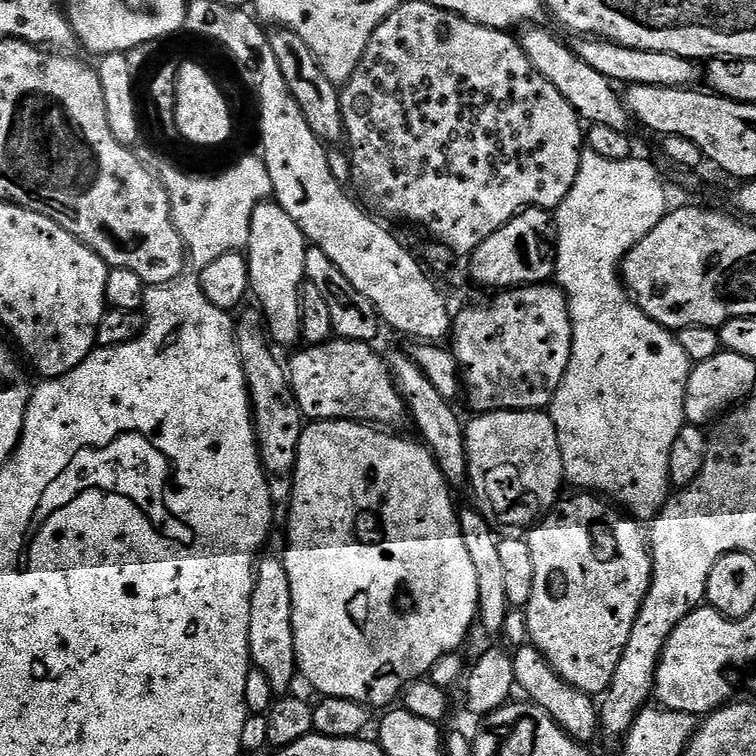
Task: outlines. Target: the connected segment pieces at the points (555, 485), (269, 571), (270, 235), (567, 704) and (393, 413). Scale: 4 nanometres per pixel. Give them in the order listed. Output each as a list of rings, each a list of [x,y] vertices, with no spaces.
[[[497,410],[494,412],[481,412],[473,415],[472,421],[467,421],[464,430],[464,441],[466,442],[466,450],[468,451],[468,478],[470,488],[476,491],[475,503],[478,505],[481,512],[488,517],[493,525],[499,526],[504,530],[520,530],[516,528],[527,529],[529,526],[535,525],[545,514],[552,511],[561,499],[562,491],[560,487],[565,487],[566,481],[564,478],[564,463],[562,462],[562,450],[558,446],[558,430],[554,426],[551,415],[544,410],[533,410],[531,412],[514,412],[511,410]]]
[[[261,555],[254,569],[256,581],[250,598],[250,638],[248,649],[255,668],[266,674],[273,693],[284,694],[298,680],[296,651],[294,650],[294,626],[292,625],[292,599],[290,578],[286,578],[286,566],[279,555]]]
[[[275,199],[260,201],[260,205],[252,215],[250,238],[246,255],[248,258],[248,283],[251,295],[256,296],[255,303],[264,313],[264,322],[269,337],[277,345],[292,344],[301,339],[300,335],[300,287],[306,283],[304,278],[304,263],[309,250],[298,222],[282,210]]]
[[[524,642],[520,649],[515,649],[512,652],[512,661],[519,691],[521,693],[524,691],[528,695],[525,697],[531,703],[546,710],[550,714],[550,718],[554,718],[554,722],[558,722],[568,736],[585,746],[591,745],[591,740],[600,732],[600,714],[597,701],[562,679],[556,673],[554,666],[531,642]]]
[[[333,338],[326,341],[325,344],[314,344],[311,346],[301,347],[301,352],[293,354],[292,361],[287,361],[286,364],[288,370],[288,380],[292,383],[294,398],[298,402],[298,406],[302,410],[302,414],[305,418],[312,422],[319,422],[322,420],[355,420],[357,422],[371,422],[376,426],[396,426],[392,424],[400,424],[403,420],[406,420],[404,400],[398,394],[395,384],[392,383],[392,374],[388,370],[385,357],[383,355],[379,356],[379,354],[376,353],[372,347],[373,345],[371,343],[363,344],[362,342],[354,342],[353,340]]]

